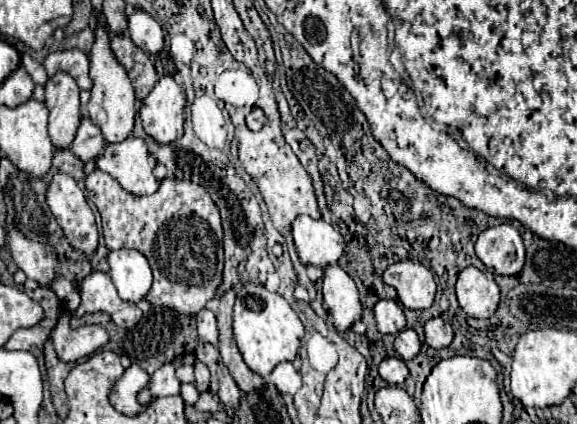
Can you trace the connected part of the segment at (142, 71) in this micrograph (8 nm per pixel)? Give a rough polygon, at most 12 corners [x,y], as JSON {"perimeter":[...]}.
{"perimeter":[[127,35],[111,37],[135,97],[145,99],[159,81],[151,57]]}

